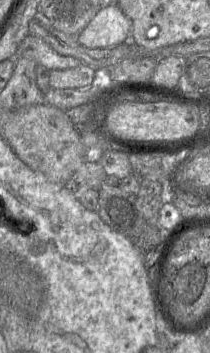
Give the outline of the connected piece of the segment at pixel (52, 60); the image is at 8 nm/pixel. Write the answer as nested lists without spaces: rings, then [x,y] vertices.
[[[29,34],[18,46],[16,57],[30,58],[50,71],[74,68],[81,64],[78,59],[57,53],[42,39]]]

